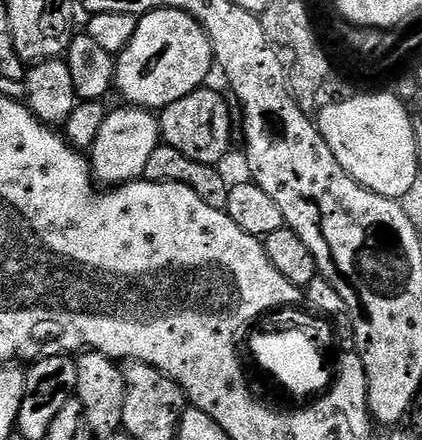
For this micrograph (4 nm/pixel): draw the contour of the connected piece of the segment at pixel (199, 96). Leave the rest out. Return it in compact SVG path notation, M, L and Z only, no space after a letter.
M205 85L194 93L190 93L186 97L182 97L182 101L174 101L174 105L170 105L169 107L163 108L159 112L158 118L160 120L160 137L161 140L167 146L173 147L174 149L178 149L178 153L186 153L186 157L190 157L190 161L202 161L203 163L210 163L213 165L223 164L224 154L227 153L228 150L232 147L232 111L228 108L228 103L223 99L222 96L219 95L216 91L211 91L211 86Z

